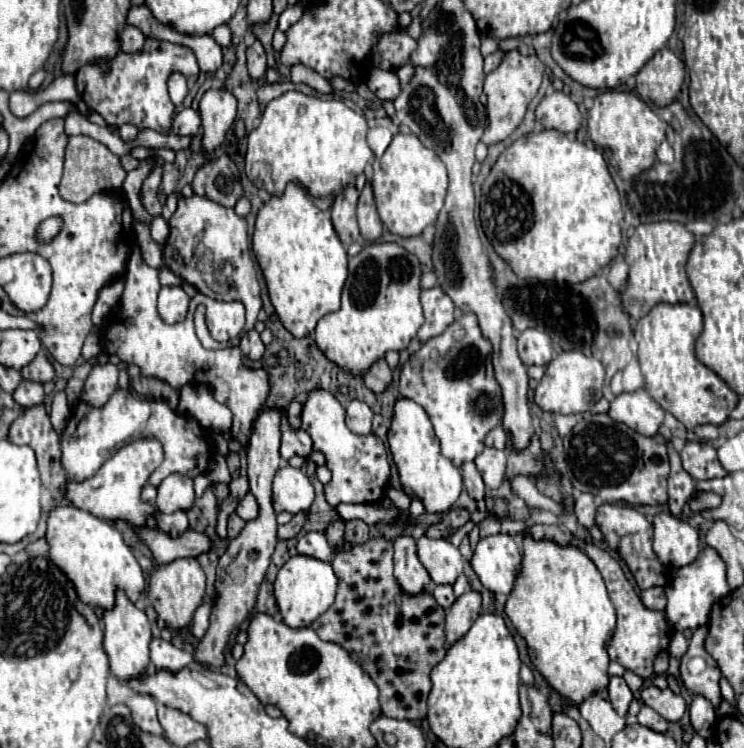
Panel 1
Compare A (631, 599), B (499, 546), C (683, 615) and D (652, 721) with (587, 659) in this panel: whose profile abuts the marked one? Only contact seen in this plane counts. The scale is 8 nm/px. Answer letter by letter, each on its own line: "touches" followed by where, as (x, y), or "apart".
A: touches (599, 573)
B: touches (520, 569)
C: apart
D: apart

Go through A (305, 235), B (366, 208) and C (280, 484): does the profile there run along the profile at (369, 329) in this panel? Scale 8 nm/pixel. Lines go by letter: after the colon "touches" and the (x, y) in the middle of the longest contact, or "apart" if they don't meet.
A: touches (340, 299)
B: touches (372, 242)
C: apart

